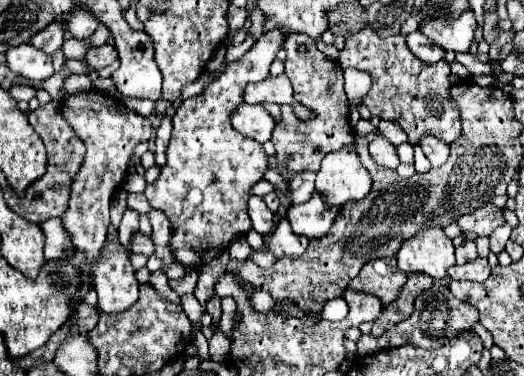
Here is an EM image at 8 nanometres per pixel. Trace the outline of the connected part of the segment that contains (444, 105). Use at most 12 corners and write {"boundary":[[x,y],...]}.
{"boundary":[[366,26],[338,62],[372,74],[364,104],[410,144],[460,136],[446,60]]}

